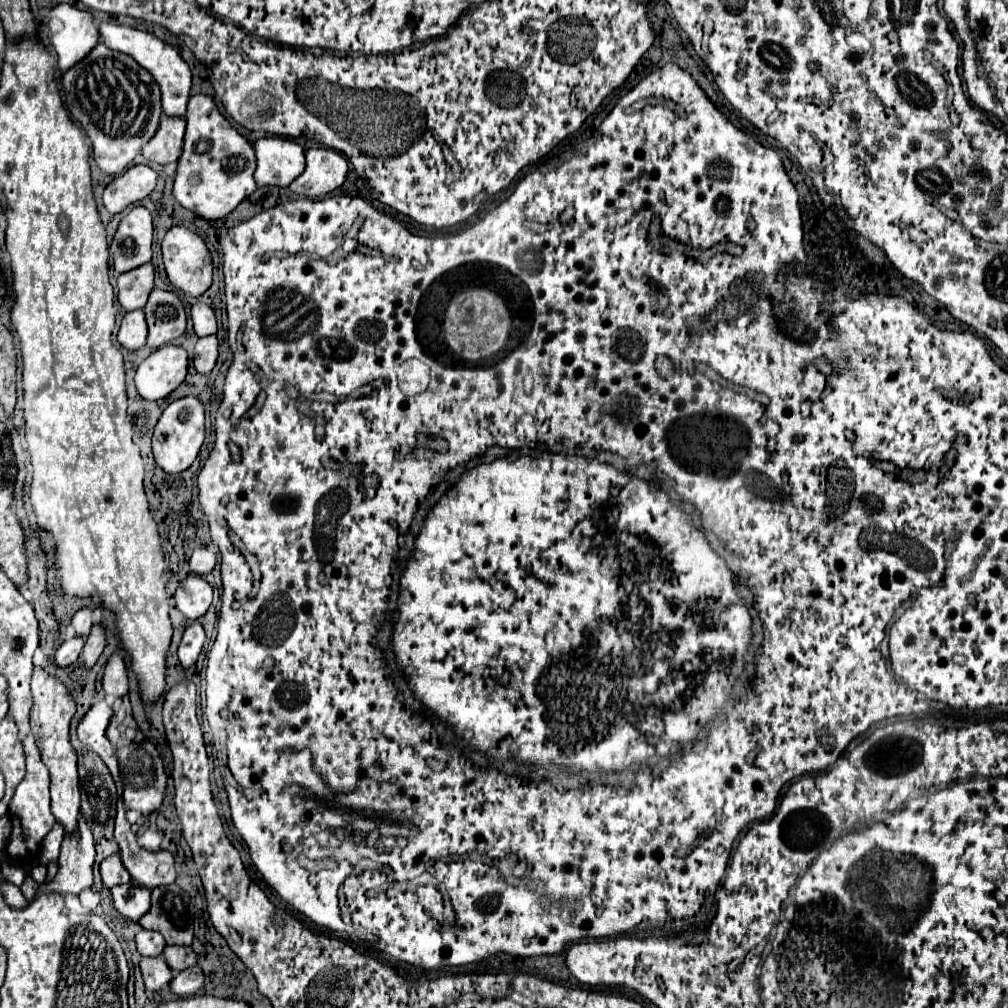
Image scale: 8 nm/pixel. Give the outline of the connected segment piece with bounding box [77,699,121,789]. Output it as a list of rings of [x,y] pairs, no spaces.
[[[103,699],[93,703],[91,709],[83,715],[83,719],[79,721],[77,727],[77,737],[83,745],[91,747],[95,753],[99,753],[99,757],[105,761],[105,765],[109,767],[117,787],[121,789],[121,779],[119,779],[119,765],[117,765],[117,757],[115,757],[115,747],[105,739],[105,729],[109,725],[109,719],[113,715],[111,705],[107,705]]]

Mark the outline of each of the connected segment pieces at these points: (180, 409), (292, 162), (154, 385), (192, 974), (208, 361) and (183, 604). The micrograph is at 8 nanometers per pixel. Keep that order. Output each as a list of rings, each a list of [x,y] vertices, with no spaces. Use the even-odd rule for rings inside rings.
[[[193,395],[177,399],[169,403],[169,407],[163,411],[163,415],[155,425],[153,441],[151,441],[155,463],[165,473],[181,473],[195,461],[203,441],[205,441],[205,415],[203,415],[201,401]]]
[[[263,137],[255,141],[253,149],[257,155],[255,181],[259,187],[287,187],[305,169],[303,147],[295,141],[281,137]]]
[[[165,345],[153,351],[135,373],[135,385],[143,399],[157,401],[167,397],[187,375],[189,359],[183,347]]]
[[[197,965],[189,967],[181,973],[177,973],[173,977],[173,981],[169,983],[169,987],[171,987],[171,993],[175,993],[177,997],[195,995],[203,987],[203,971]]]
[[[207,335],[203,339],[197,341],[195,345],[195,357],[193,357],[193,367],[199,371],[199,373],[209,373],[213,367],[215,367],[215,361],[217,361],[217,337],[215,335]]]
[[[189,575],[181,581],[181,585],[175,591],[177,609],[191,621],[203,617],[213,601],[213,589],[211,585],[197,575]]]

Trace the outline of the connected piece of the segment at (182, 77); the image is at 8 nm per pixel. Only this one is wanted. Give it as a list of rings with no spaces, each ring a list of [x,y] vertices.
[[[101,23],[99,25],[99,33],[101,33],[101,41],[113,49],[113,51],[121,51],[131,55],[141,67],[145,67],[153,79],[157,81],[159,89],[161,89],[161,103],[163,103],[163,113],[167,115],[185,115],[187,109],[187,101],[189,101],[189,89],[191,89],[191,71],[187,67],[187,63],[181,59],[181,55],[167,45],[165,41],[161,41],[159,37],[147,33],[147,31],[139,31],[133,27],[125,27],[125,25],[115,25],[115,23]]]

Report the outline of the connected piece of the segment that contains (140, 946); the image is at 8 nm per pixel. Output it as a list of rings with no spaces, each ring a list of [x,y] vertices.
[[[141,929],[135,935],[135,945],[137,945],[137,951],[143,957],[155,957],[155,955],[161,955],[161,951],[165,947],[165,939],[159,933],[155,933],[155,931]]]

